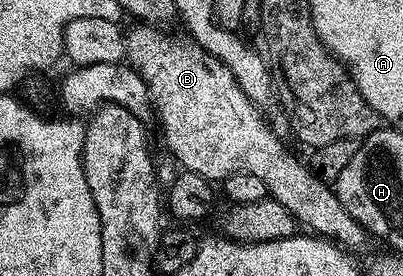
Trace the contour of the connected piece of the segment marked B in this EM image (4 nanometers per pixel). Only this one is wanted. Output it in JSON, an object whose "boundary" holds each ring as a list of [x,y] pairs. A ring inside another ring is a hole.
{"boundary":[[[144,24],[134,25],[133,31],[125,34],[125,58],[128,65],[147,84],[152,109],[155,111],[156,121],[161,121],[161,134],[165,137],[165,146],[178,158],[184,169],[195,172],[199,176],[208,178],[210,182],[220,183],[227,176],[235,172],[251,172],[259,180],[263,180],[268,197],[279,200],[287,212],[295,216],[295,220],[306,231],[320,236],[346,251],[361,250],[365,246],[367,232],[343,208],[337,199],[337,191],[330,183],[318,178],[308,165],[303,166],[269,131],[264,120],[261,119],[262,111],[253,105],[239,84],[235,76],[231,76],[231,68],[217,58],[210,58],[198,42],[189,36],[172,38],[164,34],[164,29]]]}

